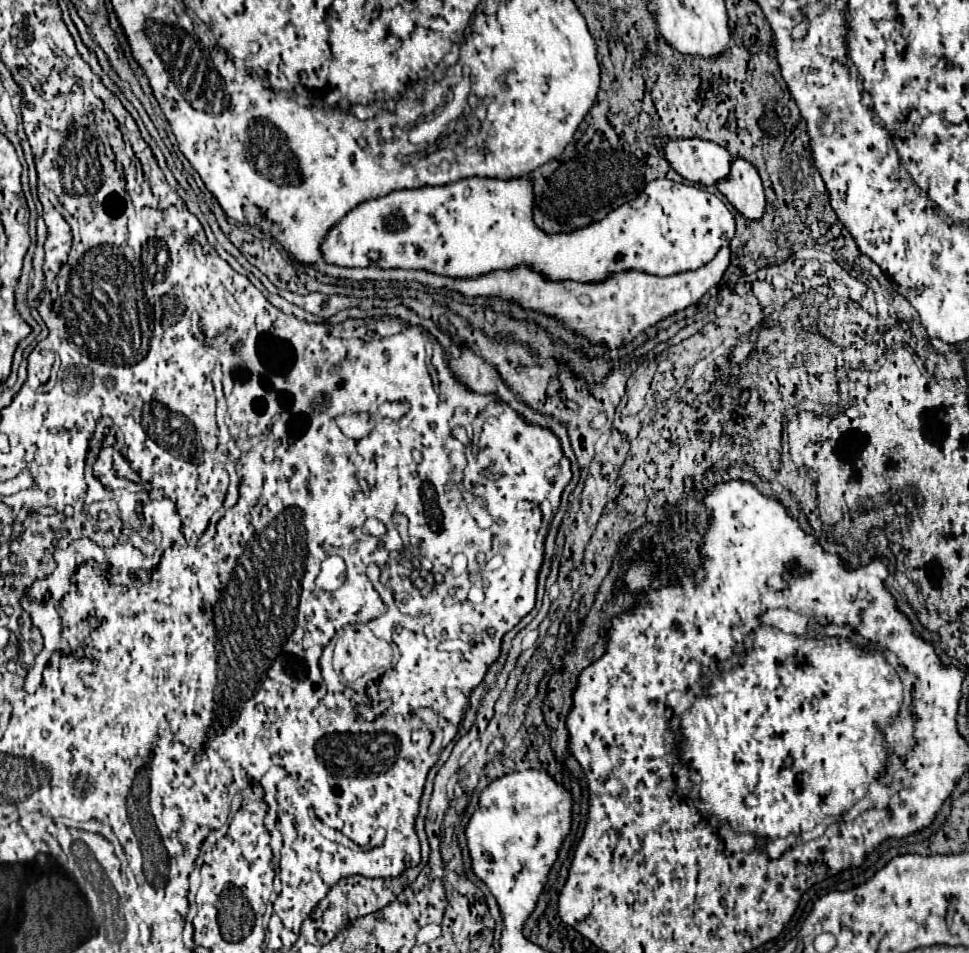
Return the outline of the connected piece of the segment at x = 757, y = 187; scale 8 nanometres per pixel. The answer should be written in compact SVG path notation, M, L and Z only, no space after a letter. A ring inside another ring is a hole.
M742 156L730 162L730 176L716 182L716 188L728 202L748 220L758 220L764 214L764 190L758 170Z

